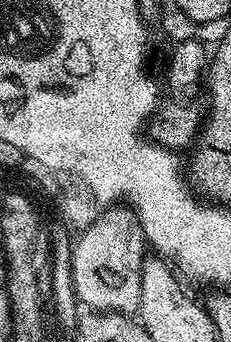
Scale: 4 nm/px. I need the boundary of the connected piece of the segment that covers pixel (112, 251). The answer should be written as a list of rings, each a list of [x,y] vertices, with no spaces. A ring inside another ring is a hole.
[[[124,213],[108,214],[80,231],[72,286],[76,302],[85,302],[89,311],[123,316],[132,316],[139,311],[146,243],[139,222],[131,213]]]

